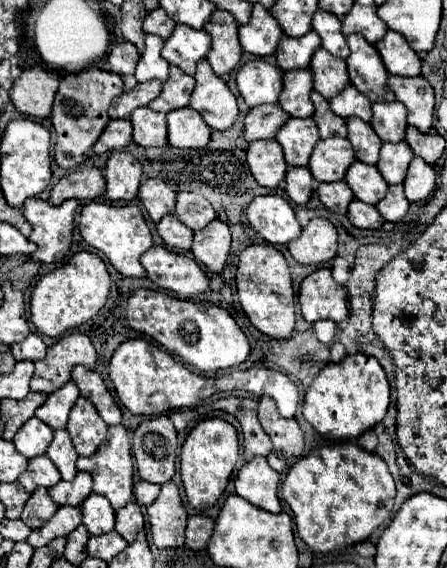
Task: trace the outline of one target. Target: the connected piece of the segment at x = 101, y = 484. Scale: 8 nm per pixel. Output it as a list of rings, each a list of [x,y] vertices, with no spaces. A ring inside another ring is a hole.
[[[114,425],[108,429],[104,443],[98,447],[98,451],[92,457],[78,457],[76,461],[76,469],[78,471],[88,471],[92,475],[94,481],[94,491],[98,495],[108,497],[110,505],[114,509],[124,507],[126,503],[130,503],[134,499],[132,495],[132,471],[134,471],[134,463],[132,463],[132,451],[130,451],[130,441],[128,441],[128,433],[122,425]]]

